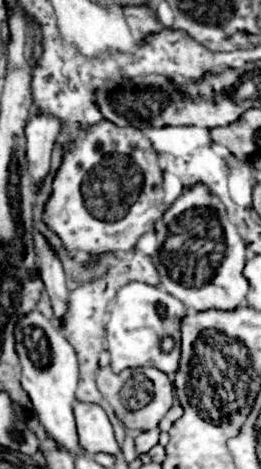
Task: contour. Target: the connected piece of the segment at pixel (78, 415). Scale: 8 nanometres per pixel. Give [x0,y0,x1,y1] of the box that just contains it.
[75,403,119,453]

